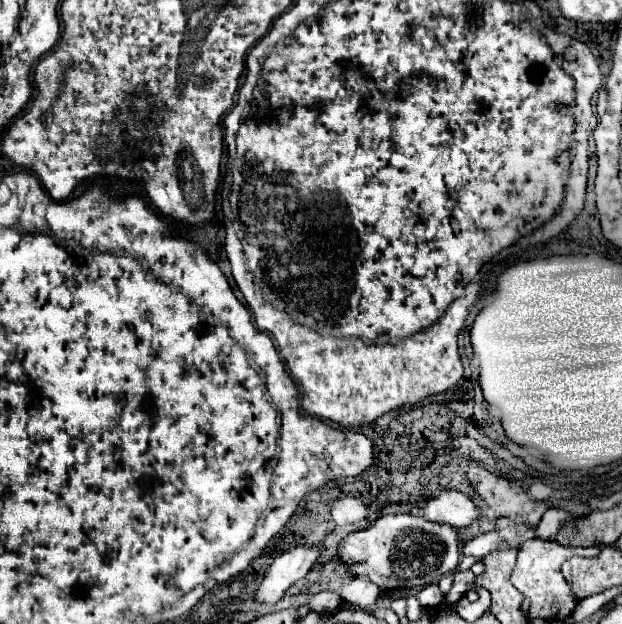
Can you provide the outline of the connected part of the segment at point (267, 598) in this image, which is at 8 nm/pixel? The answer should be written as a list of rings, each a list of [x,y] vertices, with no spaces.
[[[298,544],[288,552],[284,552],[282,556],[278,556],[268,568],[264,582],[256,592],[256,600],[266,604],[276,604],[294,582],[302,580],[310,572],[318,556],[320,550],[314,544]]]

